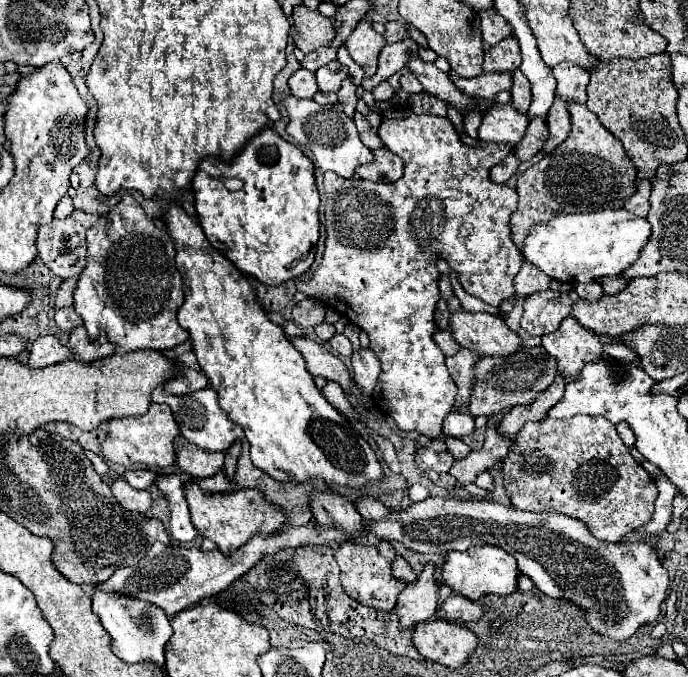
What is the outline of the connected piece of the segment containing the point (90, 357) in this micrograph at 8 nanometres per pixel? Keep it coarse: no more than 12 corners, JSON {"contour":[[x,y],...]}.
{"contour":[[84,327],[70,333],[68,349],[82,363],[114,355],[114,347],[100,335],[88,339]]}

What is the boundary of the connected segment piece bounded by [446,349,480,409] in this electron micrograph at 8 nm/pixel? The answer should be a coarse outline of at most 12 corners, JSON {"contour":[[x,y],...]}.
{"contour":[[460,349],[446,359],[458,385],[456,409],[466,405],[474,383],[472,367],[480,357]]}

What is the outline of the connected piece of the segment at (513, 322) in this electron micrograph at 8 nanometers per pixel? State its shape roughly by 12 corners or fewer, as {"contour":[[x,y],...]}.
{"contour":[[519,297],[514,309],[505,317],[514,332],[520,330],[520,319],[526,297]]}

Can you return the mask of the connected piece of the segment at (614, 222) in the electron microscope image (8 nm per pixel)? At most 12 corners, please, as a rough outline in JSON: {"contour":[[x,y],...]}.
{"contour":[[626,209],[556,215],[526,237],[548,277],[620,275],[652,225]]}

